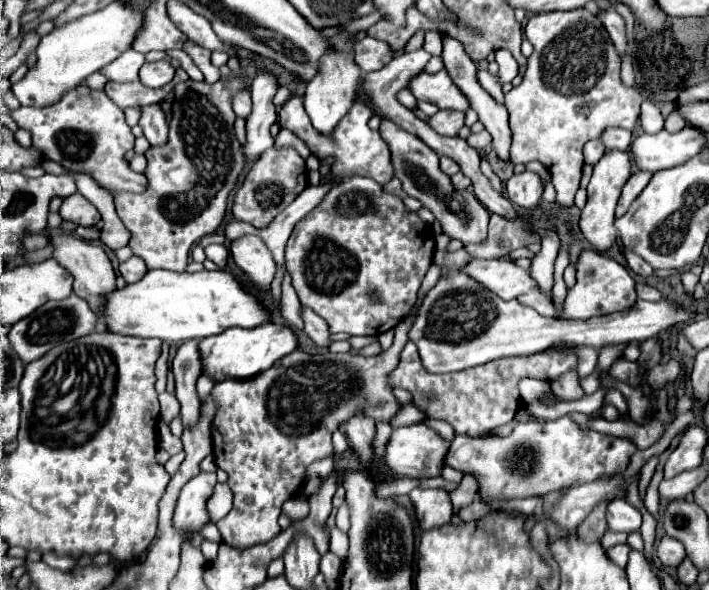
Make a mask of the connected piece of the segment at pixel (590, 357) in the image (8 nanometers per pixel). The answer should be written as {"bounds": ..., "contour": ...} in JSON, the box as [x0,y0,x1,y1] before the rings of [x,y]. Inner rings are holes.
{"bounds":[569,345,599,379],"contour":[[[571,345],[569,349],[573,349],[573,351],[581,357],[581,365],[579,365],[579,369],[577,369],[579,379],[591,375],[591,371],[593,371],[595,365],[597,365],[597,355],[599,355],[599,351],[595,351],[595,349],[585,349],[585,347],[575,347],[575,345]]]}

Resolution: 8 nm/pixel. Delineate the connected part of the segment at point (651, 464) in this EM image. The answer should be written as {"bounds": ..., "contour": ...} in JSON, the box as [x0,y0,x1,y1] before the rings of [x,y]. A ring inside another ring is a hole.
{"bounds":[638,456,658,501],"contour":[[[654,456],[640,470],[641,476],[638,489],[642,501],[644,500],[646,489],[652,479],[657,464],[658,464],[658,456]]]}

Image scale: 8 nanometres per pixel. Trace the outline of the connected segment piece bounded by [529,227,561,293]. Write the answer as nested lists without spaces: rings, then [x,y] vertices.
[[[547,227],[547,233],[549,233],[549,237],[545,237],[545,241],[541,241],[541,245],[543,245],[541,253],[537,253],[531,259],[531,267],[529,267],[531,277],[537,281],[537,285],[541,285],[541,289],[545,289],[545,293],[549,293],[553,287],[553,263],[557,257],[557,249],[561,245],[557,233],[551,227]]]

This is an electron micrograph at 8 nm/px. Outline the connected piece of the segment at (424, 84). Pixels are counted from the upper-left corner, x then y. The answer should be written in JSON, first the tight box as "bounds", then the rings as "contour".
{"bounds":[409,69,469,111],"contour":[[[441,69],[439,73],[433,73],[433,75],[429,75],[429,73],[417,75],[415,79],[411,79],[409,89],[419,101],[429,101],[429,103],[437,105],[439,109],[449,109],[453,93],[455,93],[457,111],[467,111],[469,109],[469,99],[449,79],[449,73],[445,73],[445,69]]]}

